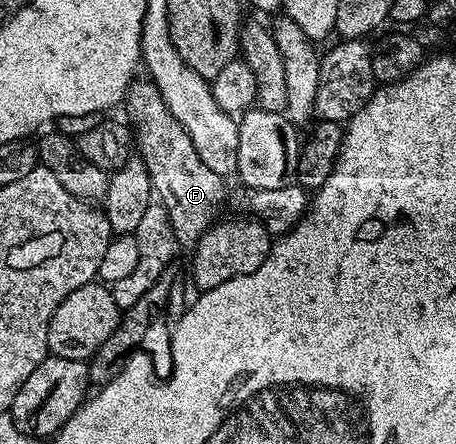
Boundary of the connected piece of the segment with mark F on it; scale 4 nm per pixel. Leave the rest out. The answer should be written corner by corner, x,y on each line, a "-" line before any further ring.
141,78
130,83
123,107
129,110
128,122
135,132
135,147
141,150
138,151
139,158
145,162
153,195
171,217
171,229
177,239
177,246
192,249
205,231
218,222
220,215
217,214
225,203
226,180
199,161
199,153
195,153
191,137
187,137
187,131
179,125
179,121
175,121
156,84
148,78

